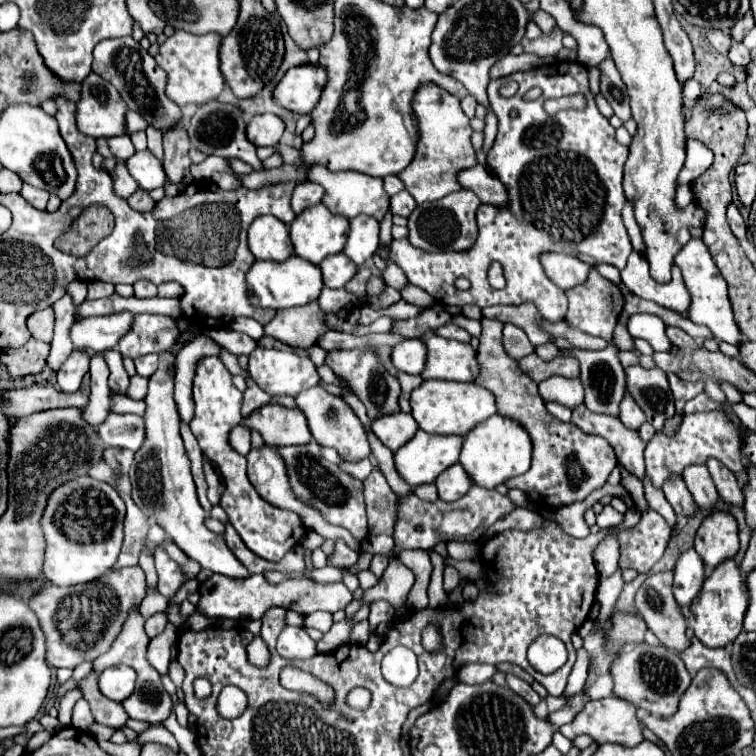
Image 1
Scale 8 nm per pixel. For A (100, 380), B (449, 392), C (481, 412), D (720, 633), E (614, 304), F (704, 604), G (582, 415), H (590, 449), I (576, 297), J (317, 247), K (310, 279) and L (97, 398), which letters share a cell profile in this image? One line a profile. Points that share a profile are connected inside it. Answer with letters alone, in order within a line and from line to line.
A L
B C
D F
E I
G
H
J
K

